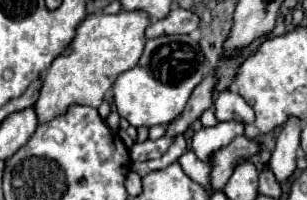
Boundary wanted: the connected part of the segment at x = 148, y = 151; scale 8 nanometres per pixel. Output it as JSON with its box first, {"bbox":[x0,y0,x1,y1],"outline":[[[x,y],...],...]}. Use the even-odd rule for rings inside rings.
{"bbox":[129,137,175,161],"outline":[[[161,137],[157,141],[151,141],[147,139],[145,143],[135,143],[129,153],[131,153],[131,159],[133,161],[147,161],[147,159],[157,159],[161,155],[165,155],[165,151],[169,149],[169,145],[173,143],[175,137]]]}

